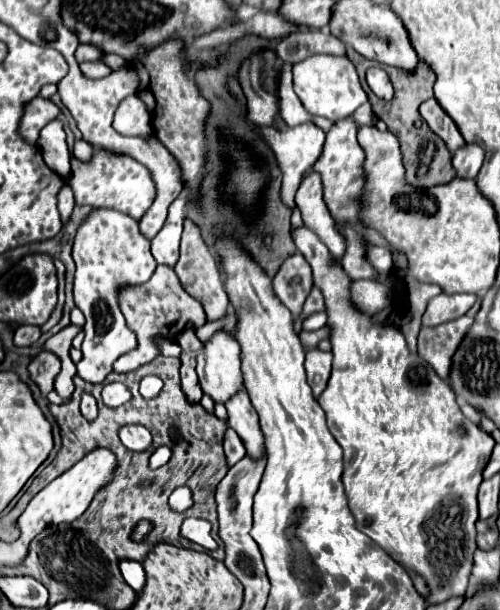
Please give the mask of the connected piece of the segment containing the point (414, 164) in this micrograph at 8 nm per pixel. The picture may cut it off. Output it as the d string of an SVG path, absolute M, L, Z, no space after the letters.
M418 61L418 67L414 73L406 73L396 67L388 67L388 65L382 65L382 69L386 69L394 85L394 99L388 103L382 99L376 99L376 95L370 89L368 89L368 99L372 103L374 115L382 119L388 125L390 133L394 133L400 141L402 155L404 155L404 167L406 167L406 181L418 189L428 189L428 187L452 181L456 177L456 171L452 167L452 153L448 151L446 143L436 133L430 131L426 121L418 113L420 103L432 97L432 85L436 79L434 71L424 61Z

